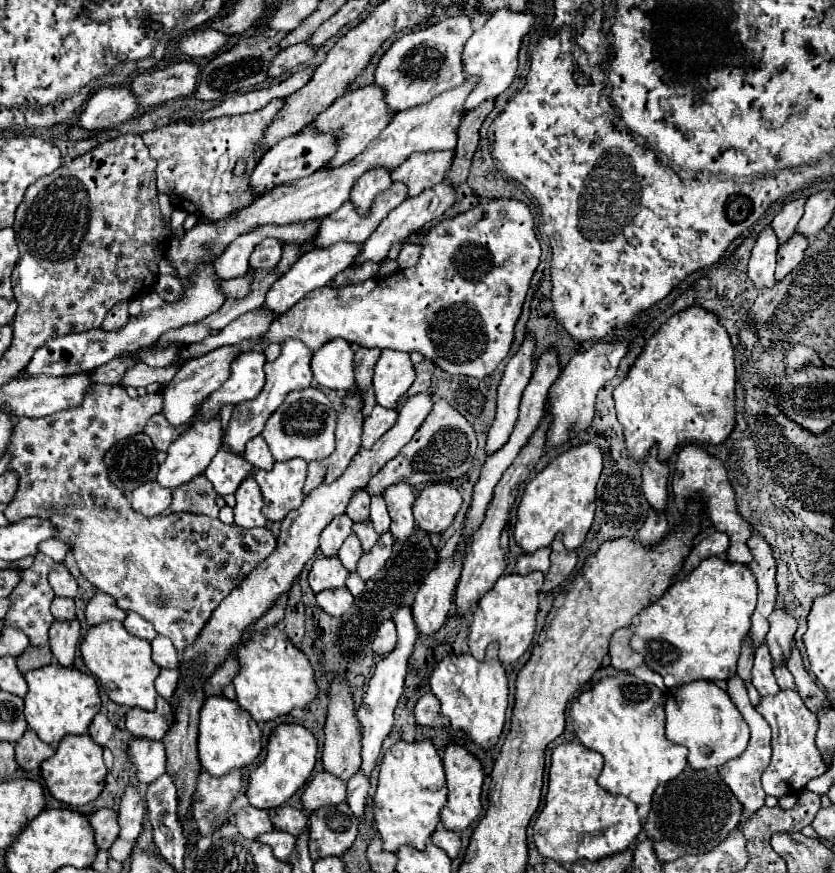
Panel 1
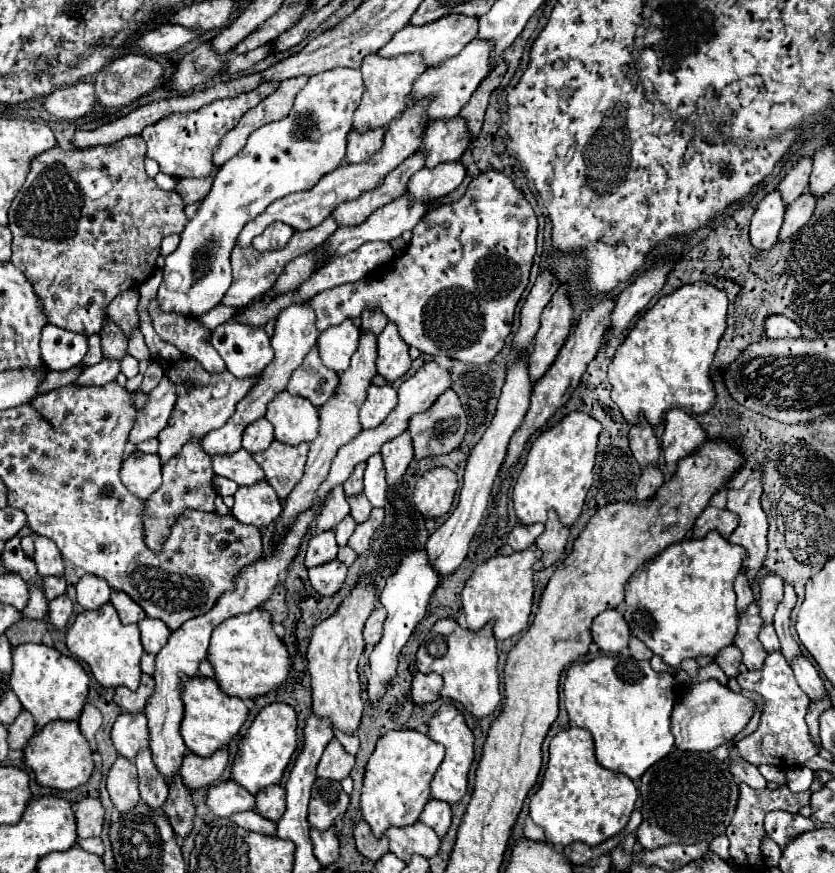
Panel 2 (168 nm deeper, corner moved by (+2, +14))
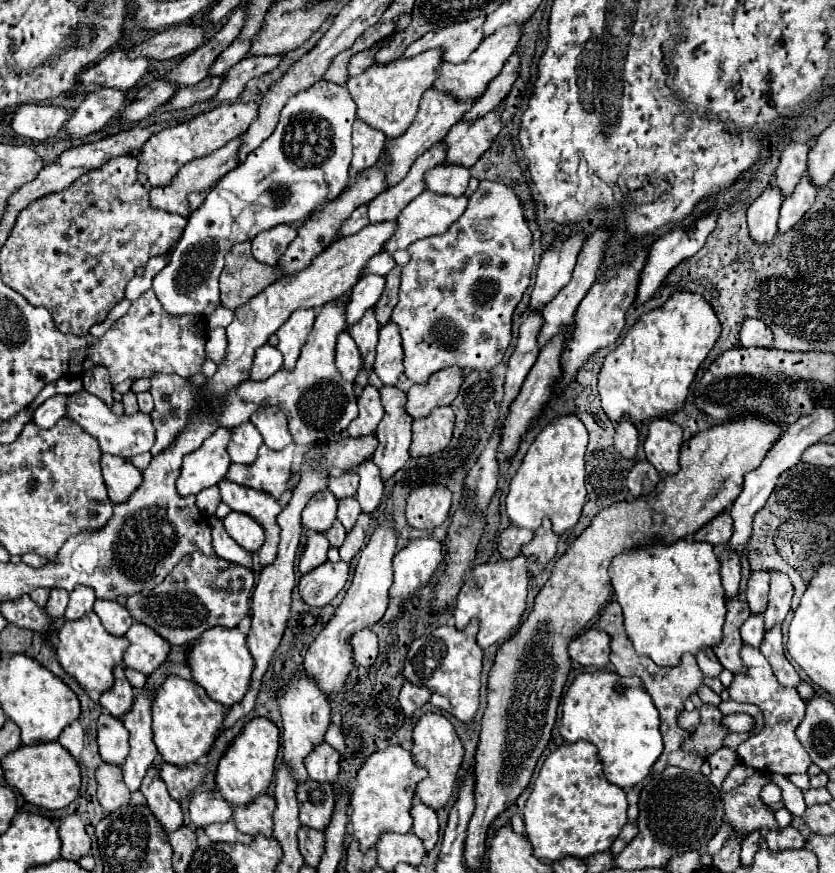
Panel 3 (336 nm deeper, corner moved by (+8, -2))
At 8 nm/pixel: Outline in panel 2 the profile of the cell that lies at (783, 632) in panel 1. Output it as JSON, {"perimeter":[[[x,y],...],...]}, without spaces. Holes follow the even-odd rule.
{"perimeter":[[[765,574],[759,582],[761,594],[759,594],[759,608],[761,608],[761,618],[763,622],[773,622],[773,612],[777,604],[781,602],[781,588],[783,588],[783,578],[777,574]]]}

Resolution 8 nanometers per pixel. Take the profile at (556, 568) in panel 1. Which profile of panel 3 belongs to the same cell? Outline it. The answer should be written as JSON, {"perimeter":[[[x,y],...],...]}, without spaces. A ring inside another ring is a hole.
{"perimeter":[[[545,518],[541,528],[535,532],[535,538],[523,546],[525,556],[537,558],[539,564],[547,564],[555,558],[557,552],[557,534],[551,530],[551,522]]]}

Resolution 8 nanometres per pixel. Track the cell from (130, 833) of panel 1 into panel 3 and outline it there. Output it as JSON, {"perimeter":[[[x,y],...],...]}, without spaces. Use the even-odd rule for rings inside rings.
{"perimeter":[[[101,764],[97,770],[97,800],[105,812],[115,812],[117,808],[131,802],[131,792],[123,784],[121,768],[115,764]]]}

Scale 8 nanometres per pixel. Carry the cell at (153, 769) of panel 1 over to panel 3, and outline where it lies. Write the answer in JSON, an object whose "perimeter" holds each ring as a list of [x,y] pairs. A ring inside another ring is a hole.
{"perimeter":[[[103,712],[99,716],[99,726],[97,726],[97,744],[99,744],[99,754],[103,762],[121,766],[123,760],[127,758],[129,752],[129,732],[123,726],[123,722],[109,712]]]}

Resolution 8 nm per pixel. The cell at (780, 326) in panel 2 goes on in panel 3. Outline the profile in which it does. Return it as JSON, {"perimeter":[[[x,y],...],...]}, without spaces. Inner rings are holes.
{"perimeter":[[[745,320],[741,328],[741,346],[761,346],[771,348],[773,344],[773,332],[763,320]]]}

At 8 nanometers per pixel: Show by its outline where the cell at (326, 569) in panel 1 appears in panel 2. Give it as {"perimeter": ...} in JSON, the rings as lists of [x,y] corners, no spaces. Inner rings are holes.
{"perimeter":[[[325,530],[317,532],[311,536],[309,546],[307,546],[307,556],[305,556],[305,566],[313,568],[317,564],[325,564],[337,556],[337,542],[335,542],[335,532]]]}

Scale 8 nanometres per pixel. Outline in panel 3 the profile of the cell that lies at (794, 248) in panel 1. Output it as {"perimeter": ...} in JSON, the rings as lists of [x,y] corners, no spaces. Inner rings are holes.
{"perimeter":[[[803,176],[795,192],[783,200],[779,214],[779,234],[787,234],[803,218],[803,214],[811,208],[811,204],[815,204],[815,194],[817,188],[811,184],[807,176]]]}

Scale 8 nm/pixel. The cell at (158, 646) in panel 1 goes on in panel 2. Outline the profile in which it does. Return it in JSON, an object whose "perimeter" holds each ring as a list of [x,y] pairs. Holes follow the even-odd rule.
{"perimeter":[[[143,618],[139,622],[139,630],[141,630],[141,644],[147,654],[157,654],[167,644],[171,634],[165,622],[155,618]]]}

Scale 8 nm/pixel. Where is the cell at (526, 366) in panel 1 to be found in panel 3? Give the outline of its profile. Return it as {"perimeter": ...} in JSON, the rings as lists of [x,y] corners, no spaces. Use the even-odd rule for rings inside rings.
{"perimeter":[[[577,234],[573,238],[557,242],[549,252],[543,254],[529,298],[529,312],[541,312],[545,304],[549,304],[555,294],[559,294],[559,290],[569,284],[581,246],[583,234]]]}

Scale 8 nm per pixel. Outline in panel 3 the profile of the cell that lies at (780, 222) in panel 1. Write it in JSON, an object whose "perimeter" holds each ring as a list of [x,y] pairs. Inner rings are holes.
{"perimeter":[[[789,144],[781,152],[781,162],[775,172],[775,186],[785,198],[795,190],[795,184],[799,184],[801,176],[807,172],[807,152],[807,144]]]}

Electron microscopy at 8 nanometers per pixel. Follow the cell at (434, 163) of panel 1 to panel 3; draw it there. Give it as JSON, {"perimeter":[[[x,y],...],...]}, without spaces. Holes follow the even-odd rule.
{"perimeter":[[[499,108],[473,122],[457,122],[445,136],[445,162],[471,168],[501,130]]]}

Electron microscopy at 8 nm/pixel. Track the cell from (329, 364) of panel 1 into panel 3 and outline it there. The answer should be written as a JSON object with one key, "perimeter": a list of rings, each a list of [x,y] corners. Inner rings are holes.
{"perimeter":[[[341,332],[337,336],[337,348],[335,348],[335,366],[343,380],[353,382],[357,372],[361,370],[361,356],[353,342],[353,338],[347,332]]]}

